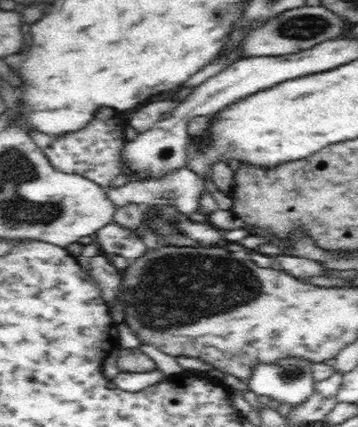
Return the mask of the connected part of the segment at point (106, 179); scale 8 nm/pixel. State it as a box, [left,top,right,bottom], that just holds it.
[43,108,130,186]

